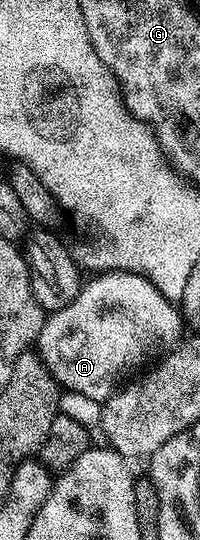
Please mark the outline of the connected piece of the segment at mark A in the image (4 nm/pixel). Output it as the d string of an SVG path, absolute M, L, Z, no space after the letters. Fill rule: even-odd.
M104 272L91 279L95 280L86 281L69 306L44 319L37 351L53 379L66 391L102 402L116 392L134 368L158 361L180 343L181 312L143 276Z

